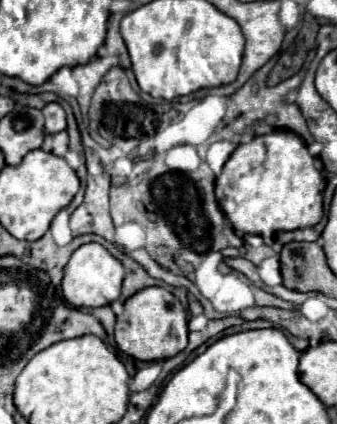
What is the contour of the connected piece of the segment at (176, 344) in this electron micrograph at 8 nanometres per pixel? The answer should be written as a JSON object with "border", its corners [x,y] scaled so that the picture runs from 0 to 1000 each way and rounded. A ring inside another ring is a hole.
{"border":[[[451,675],[404,689],[368,712],[368,736],[350,745],[344,811],[368,835],[427,854],[493,849],[534,835],[558,811],[558,750],[546,722],[493,679]]]}

